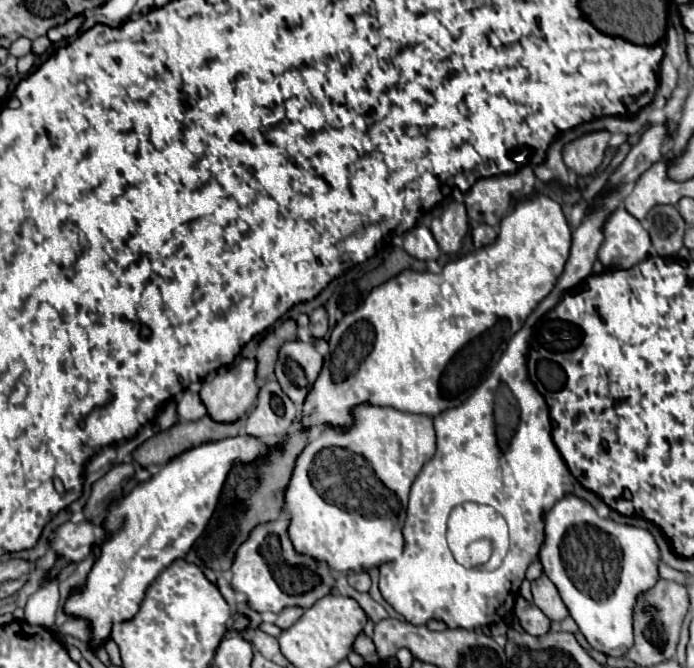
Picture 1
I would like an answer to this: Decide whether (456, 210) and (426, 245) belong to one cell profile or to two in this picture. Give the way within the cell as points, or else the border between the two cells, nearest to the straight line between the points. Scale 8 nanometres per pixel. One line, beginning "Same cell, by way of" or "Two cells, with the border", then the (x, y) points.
Two cells, with the border (428, 224), (430, 227), (430, 231), (432, 232), (432, 235), (435, 238), (435, 241), (437, 241), (440, 250), (443, 253)

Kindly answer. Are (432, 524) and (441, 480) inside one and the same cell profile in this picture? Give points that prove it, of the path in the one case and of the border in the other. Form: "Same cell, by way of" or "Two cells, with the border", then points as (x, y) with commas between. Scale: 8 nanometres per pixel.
Same cell, by way of (438, 502)

